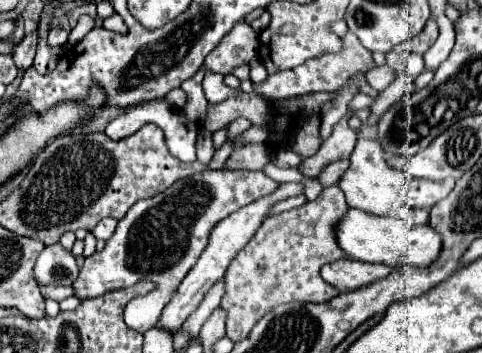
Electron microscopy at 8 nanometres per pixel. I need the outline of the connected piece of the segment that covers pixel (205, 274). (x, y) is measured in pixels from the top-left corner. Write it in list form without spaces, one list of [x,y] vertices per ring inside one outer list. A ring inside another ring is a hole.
[[[280,183],[278,189],[270,195],[264,195],[252,203],[248,203],[246,207],[234,211],[232,215],[228,215],[226,219],[222,219],[212,231],[210,231],[210,239],[208,239],[208,245],[204,249],[204,253],[200,255],[198,263],[188,271],[188,275],[182,279],[182,283],[178,285],[176,293],[172,295],[170,303],[164,307],[162,315],[160,315],[160,321],[156,323],[156,329],[160,331],[166,331],[170,335],[176,335],[182,327],[182,323],[200,307],[200,303],[204,301],[206,293],[224,277],[228,265],[232,263],[232,259],[246,247],[246,243],[256,235],[256,229],[262,225],[262,221],[266,219],[268,211],[282,199],[288,199],[288,197],[294,197],[294,195],[300,195],[302,193],[302,185],[298,183]]]

